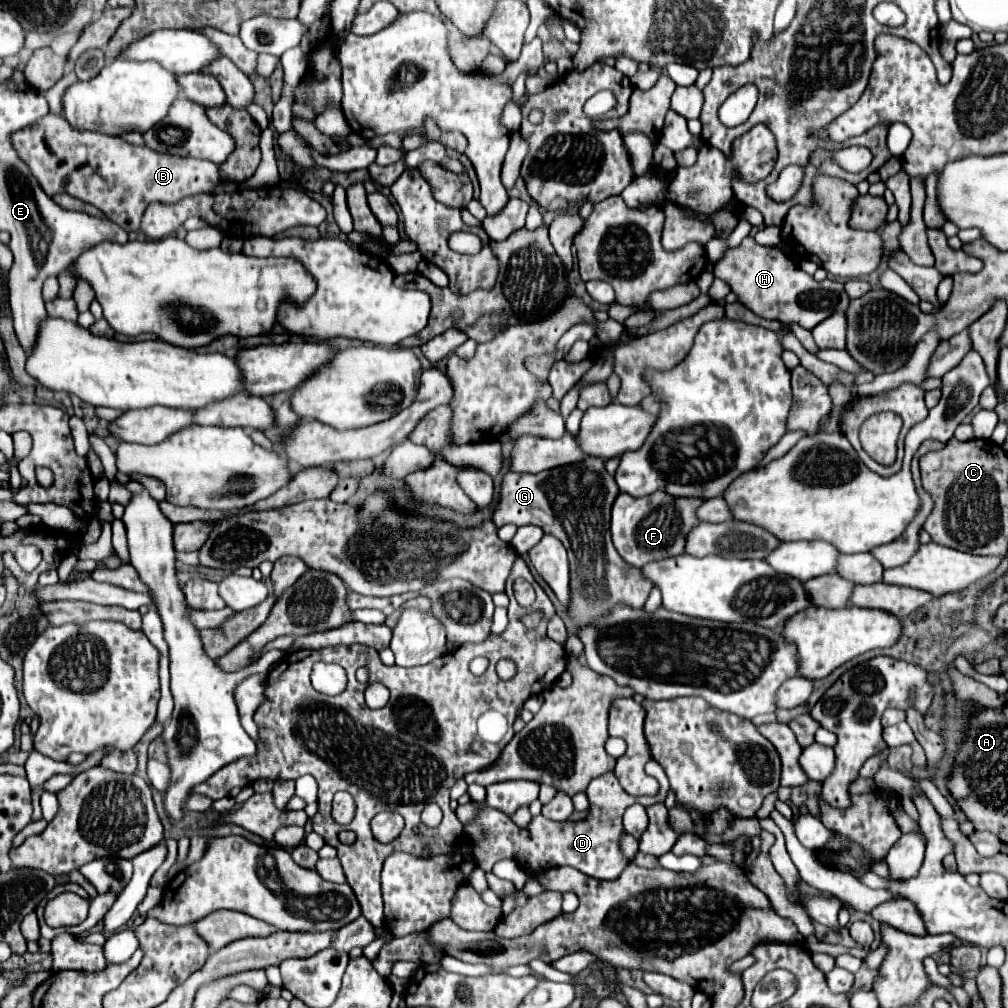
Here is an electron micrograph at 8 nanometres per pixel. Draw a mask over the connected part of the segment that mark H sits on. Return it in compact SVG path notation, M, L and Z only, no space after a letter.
M744 237L738 247L726 249L722 259L716 263L714 275L730 285L742 305L750 305L760 317L776 319L782 323L796 323L804 329L814 329L820 321L830 317L834 311L848 309L848 295L840 281L814 281L812 275L798 269L780 247L764 247L754 243L752 237Z

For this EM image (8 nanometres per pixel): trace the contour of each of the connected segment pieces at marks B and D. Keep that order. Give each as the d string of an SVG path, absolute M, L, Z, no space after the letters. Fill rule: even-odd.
M48 113L34 125L14 131L14 149L30 167L48 197L68 193L106 213L128 233L140 229L142 213L150 201L174 203L188 195L210 193L222 183L218 165L196 157L158 153L146 145L130 145L122 137L76 131L64 117Z
M654 759L646 763L646 773L660 783L660 793L656 797L628 795L620 787L612 771L596 777L586 789L590 813L580 821L552 821L544 815L536 815L528 829L518 829L506 813L478 803L474 821L468 821L464 825L464 841L474 849L474 861L482 871L492 871L494 863L500 859L514 859L530 875L538 875L546 869L568 866L596 879L614 879L630 863L630 859L620 849L620 839L626 835L622 825L622 813L634 803L640 803L644 807L664 803L670 793L668 777Z

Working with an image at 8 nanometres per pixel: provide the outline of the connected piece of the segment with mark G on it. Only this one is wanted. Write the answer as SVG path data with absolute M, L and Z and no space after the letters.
M586 457L574 465L554 467L536 475L506 473L500 483L500 497L492 513L496 527L512 523L536 525L562 541L570 561L570 605L572 625L586 625L602 613L610 613L616 603L642 609L652 583L642 577L638 567L628 565L614 549L610 539L610 509L620 489L614 475L606 473L604 459Z

